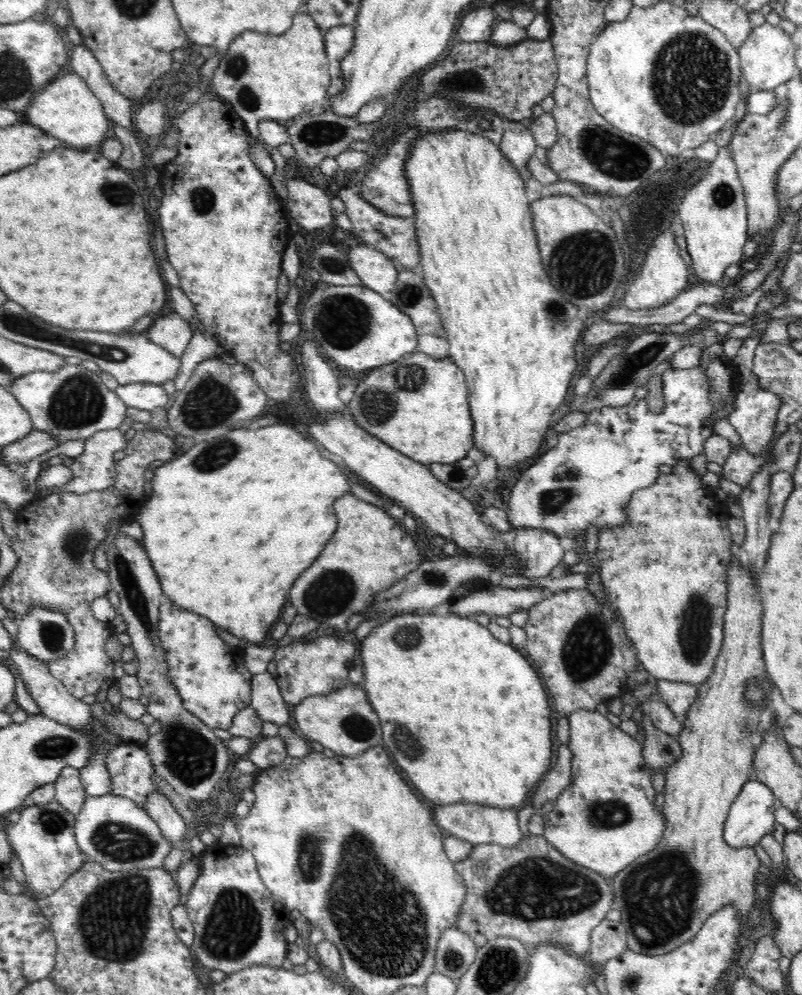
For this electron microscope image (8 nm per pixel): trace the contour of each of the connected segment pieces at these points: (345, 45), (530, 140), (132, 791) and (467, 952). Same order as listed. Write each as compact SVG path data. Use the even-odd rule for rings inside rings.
M353 25L335 26L325 31L323 37L328 68L331 69L330 86L326 90L326 95L330 99L344 88L345 81L341 73L341 62L354 46L355 27Z
M505 120L505 130L499 149L526 181L533 177L532 171L528 169L528 162L536 154L536 145L536 139L525 122Z
M124 742L123 744L118 744L118 746L110 748L105 761L106 768L111 776L111 793L130 798L138 806L144 808L146 796L150 792L158 791L158 786L152 780L156 776L156 771L154 771L154 765L150 761L148 751L144 751L144 748L139 744Z
M457 927L444 928L436 952L435 970L451 979L458 979L475 961L477 945Z

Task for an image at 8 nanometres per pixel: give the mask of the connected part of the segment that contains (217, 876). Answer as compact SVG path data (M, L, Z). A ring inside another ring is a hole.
M218 843L204 852L200 864L200 875L185 900L194 925L194 956L207 969L226 974L256 964L282 968L289 954L283 931L288 911L266 889L254 856L241 846Z

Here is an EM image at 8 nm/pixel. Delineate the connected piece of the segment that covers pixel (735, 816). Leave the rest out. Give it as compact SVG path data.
M750 780L744 784L740 794L730 806L724 828L724 839L727 845L733 848L754 847L764 836L772 834L774 824L776 824L775 807L783 807L782 803L774 797L772 789L758 780Z

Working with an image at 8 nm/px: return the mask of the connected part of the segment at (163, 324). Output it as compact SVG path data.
M175 311L167 315L160 314L146 331L146 336L152 343L181 359L193 338L193 332L191 326Z

